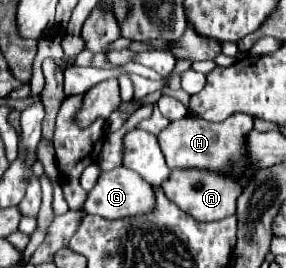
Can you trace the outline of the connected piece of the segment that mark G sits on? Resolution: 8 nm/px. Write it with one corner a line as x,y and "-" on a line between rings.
121,166
121,168
115,168
111,172
101,172
99,184
95,184
95,188
89,192
83,210
87,214
97,214
97,216
103,216
107,220
143,216
143,214
155,210
155,190
137,172
131,172
131,170

